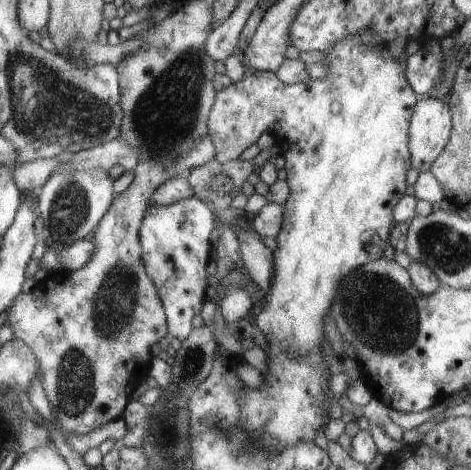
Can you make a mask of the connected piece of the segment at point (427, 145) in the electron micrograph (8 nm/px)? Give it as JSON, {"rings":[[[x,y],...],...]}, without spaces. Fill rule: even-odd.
{"rings":[[[420,97],[413,108],[408,132],[413,167],[421,172],[431,170],[452,135],[451,108],[444,100]]]}

